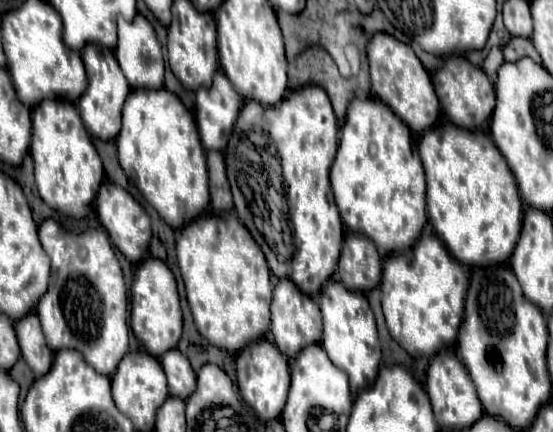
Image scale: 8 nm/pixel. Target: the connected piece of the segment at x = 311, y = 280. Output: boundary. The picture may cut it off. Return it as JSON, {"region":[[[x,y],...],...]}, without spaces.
{"region":[[[305,86],[289,92],[285,102],[273,108],[255,106],[253,102],[245,104],[235,132],[241,134],[245,132],[245,128],[253,126],[259,126],[263,132],[269,134],[269,140],[275,144],[281,158],[289,218],[293,222],[295,238],[289,280],[303,294],[315,296],[321,292],[323,282],[329,280],[337,270],[343,244],[343,224],[329,186],[329,166],[337,154],[337,118],[325,90],[319,86]]]}

